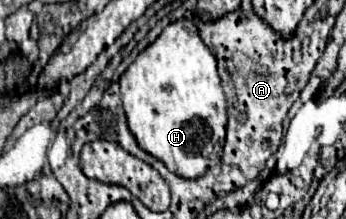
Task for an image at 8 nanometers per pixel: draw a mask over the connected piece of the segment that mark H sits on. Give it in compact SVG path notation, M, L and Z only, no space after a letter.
M179 19L167 25L157 41L139 53L139 57L121 75L121 99L129 129L135 135L139 147L159 159L171 173L185 179L199 179L207 169L221 161L227 125L225 93L217 75L215 57L203 45L197 27L189 19Z

